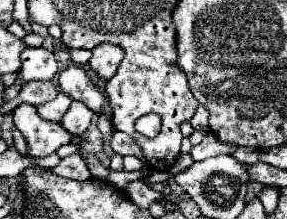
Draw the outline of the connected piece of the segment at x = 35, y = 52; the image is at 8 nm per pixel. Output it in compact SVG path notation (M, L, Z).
M25 47L21 53L21 73L23 83L33 79L53 79L53 75L57 73L57 61L53 51L45 47Z

